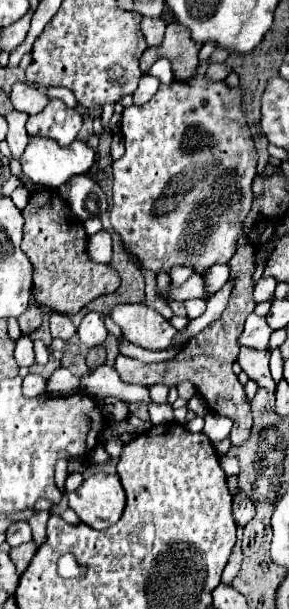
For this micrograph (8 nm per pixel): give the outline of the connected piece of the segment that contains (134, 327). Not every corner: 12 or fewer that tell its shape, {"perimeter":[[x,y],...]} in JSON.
{"perimeter":[[144,304],[110,316],[128,342],[166,350],[178,334]]}

